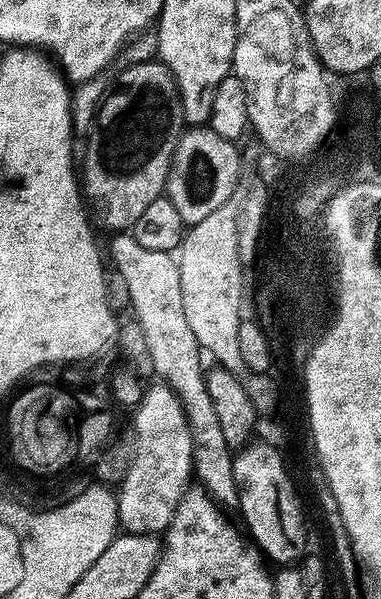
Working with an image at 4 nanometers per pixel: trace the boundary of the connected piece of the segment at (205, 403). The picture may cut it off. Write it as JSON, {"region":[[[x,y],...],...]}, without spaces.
{"region":[[[121,231],[107,249],[107,257],[113,260],[125,289],[129,292],[132,315],[141,325],[143,336],[150,351],[152,372],[158,373],[160,380],[170,385],[181,401],[189,420],[189,430],[193,440],[193,471],[200,488],[208,493],[211,500],[226,510],[238,508],[237,484],[233,470],[234,450],[223,439],[223,427],[219,427],[219,415],[215,415],[215,403],[205,388],[206,370],[201,369],[203,350],[197,344],[195,331],[187,324],[183,315],[183,287],[179,283],[179,267],[176,256],[169,251],[155,251],[143,247],[132,232]]]}

